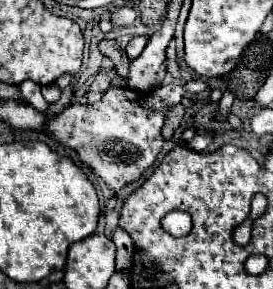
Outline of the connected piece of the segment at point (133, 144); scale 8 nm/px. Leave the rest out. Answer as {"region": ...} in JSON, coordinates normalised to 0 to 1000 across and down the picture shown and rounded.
{"region":[[[736,273],[700,277],[674,294],[586,298],[557,318],[498,318],[462,298],[403,304],[352,360],[242,367],[234,388],[176,422],[176,450],[205,464],[220,491],[271,512],[293,533],[293,554],[330,574],[403,644],[403,657],[432,664],[454,637],[505,623],[593,519],[601,478],[586,450],[608,381],[659,360],[678,318],[729,325],[762,304],[762,291]]]}

